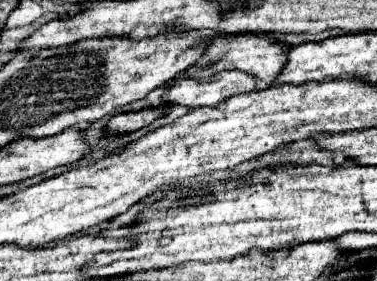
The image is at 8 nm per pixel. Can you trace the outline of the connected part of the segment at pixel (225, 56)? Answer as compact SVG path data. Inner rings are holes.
M244 33L244 35L216 35L208 41L208 47L204 49L198 63L186 69L186 75L194 77L194 79L206 79L208 75L214 75L216 71L238 69L238 71L256 75L264 83L264 87L268 87L268 83L272 83L272 79L280 73L280 67L284 67L286 51L288 51L288 45L282 45L282 43L276 43L270 39L262 39L258 35L248 35L248 33Z

